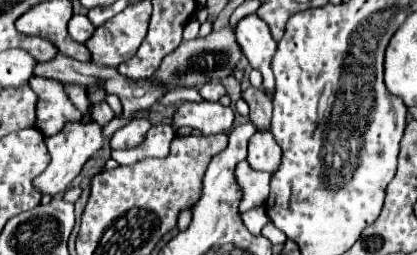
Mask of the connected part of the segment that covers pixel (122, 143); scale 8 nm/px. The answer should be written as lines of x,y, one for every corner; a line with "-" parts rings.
134,117
122,129
118,129
114,133
114,137
110,139
110,147
112,149
132,149
132,147
138,147
144,141
144,135
148,133
150,127
152,127
152,123
146,117

